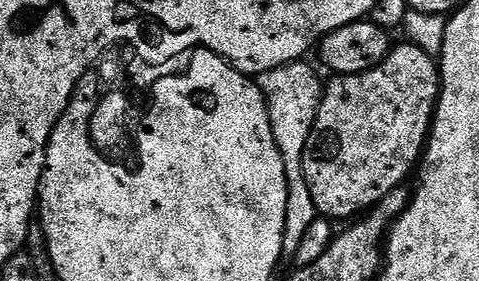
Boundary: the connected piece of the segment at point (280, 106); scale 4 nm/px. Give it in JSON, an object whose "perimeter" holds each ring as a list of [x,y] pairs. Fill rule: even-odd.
{"perimeter":[[[306,60],[290,61],[287,65],[273,67],[273,71],[258,74],[257,84],[265,95],[265,103],[269,111],[269,123],[273,127],[273,139],[277,143],[277,151],[281,151],[281,159],[285,163],[287,176],[287,206],[285,207],[285,235],[283,236],[283,252],[293,255],[301,243],[302,236],[317,216],[313,207],[313,195],[309,195],[309,183],[305,183],[303,174],[303,156],[309,143],[309,135],[315,129],[317,111],[323,98],[324,78],[319,78],[320,70],[307,65]]]}

